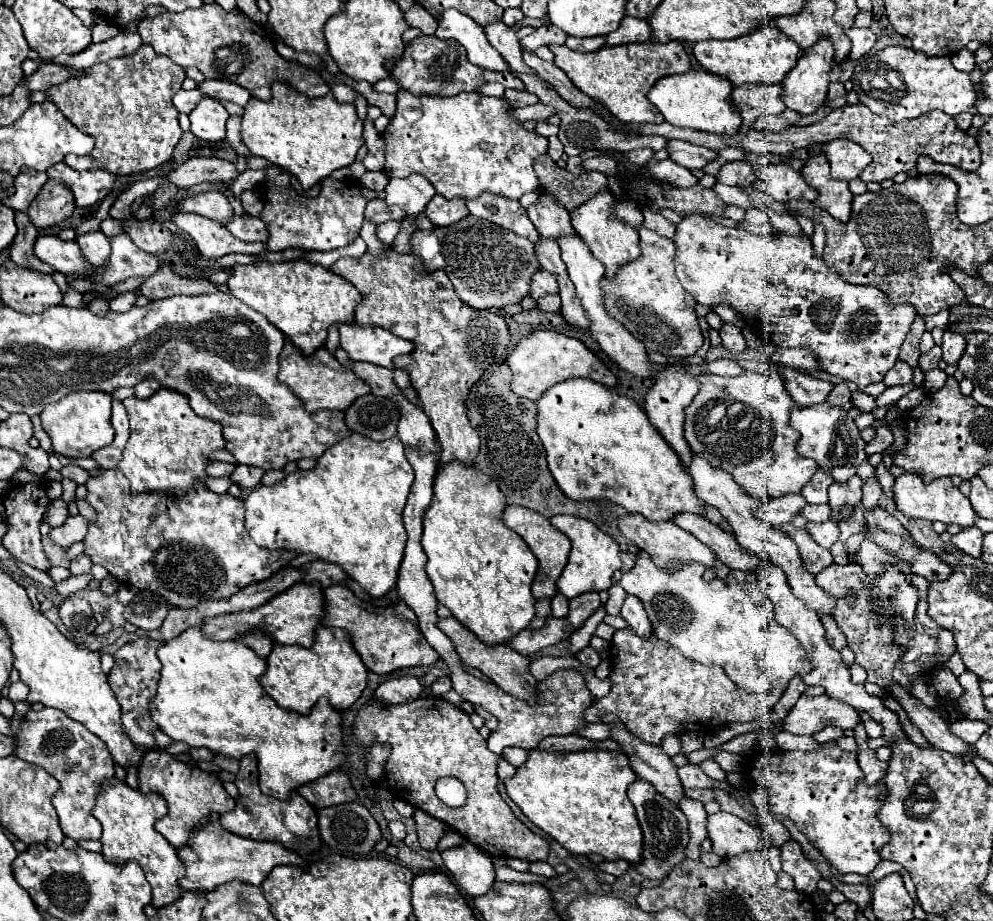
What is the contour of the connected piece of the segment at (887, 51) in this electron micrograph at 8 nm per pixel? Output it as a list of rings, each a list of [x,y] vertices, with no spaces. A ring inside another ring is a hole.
[[[885,47],[875,55],[863,57],[853,71],[851,83],[861,103],[877,115],[887,115],[895,123],[915,119],[935,109],[947,115],[959,115],[963,111],[977,113],[977,91],[967,73],[957,71],[949,57],[929,57],[907,47]]]

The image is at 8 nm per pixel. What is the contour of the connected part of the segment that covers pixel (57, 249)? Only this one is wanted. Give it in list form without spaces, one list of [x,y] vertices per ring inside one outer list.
[[[39,235],[33,251],[41,261],[49,263],[55,271],[61,273],[83,271],[87,267],[79,253],[79,245],[75,241],[61,241],[57,235]]]

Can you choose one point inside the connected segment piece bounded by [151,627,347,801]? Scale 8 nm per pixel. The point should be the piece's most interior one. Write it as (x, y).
(209, 695)

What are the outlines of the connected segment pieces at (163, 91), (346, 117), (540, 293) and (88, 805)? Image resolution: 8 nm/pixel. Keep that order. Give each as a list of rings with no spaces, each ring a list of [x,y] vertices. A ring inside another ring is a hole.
[[[141,45],[131,57],[93,65],[83,75],[51,87],[47,101],[55,103],[75,127],[95,139],[95,149],[89,155],[65,157],[65,163],[77,171],[107,169],[119,177],[167,163],[181,139],[177,109],[171,99],[181,89],[183,79],[185,73],[179,65],[165,55],[157,55],[151,45]]]
[[[279,81],[271,85],[271,91],[273,97],[269,101],[249,99],[245,107],[245,115],[241,119],[241,137],[247,149],[251,151],[251,155],[263,157],[269,163],[287,169],[291,175],[299,179],[303,189],[311,189],[321,179],[329,177],[335,169],[347,167],[355,161],[355,155],[365,141],[363,141],[363,121],[357,117],[353,103],[339,103],[331,93],[327,93],[325,97],[309,99],[291,85]]]
[[[539,269],[531,279],[531,297],[539,299],[539,297],[545,297],[547,293],[559,293],[559,285],[557,285],[557,279],[553,277],[553,273]]]
[[[45,707],[41,711],[29,711],[17,733],[17,757],[43,767],[47,773],[51,773],[59,783],[63,793],[55,793],[53,806],[59,817],[59,824],[65,837],[71,837],[75,841],[81,839],[99,839],[101,837],[101,823],[91,815],[91,809],[95,805],[95,795],[99,791],[99,785],[115,775],[113,759],[105,743],[85,731],[85,727],[73,719],[69,719],[63,711]]]

